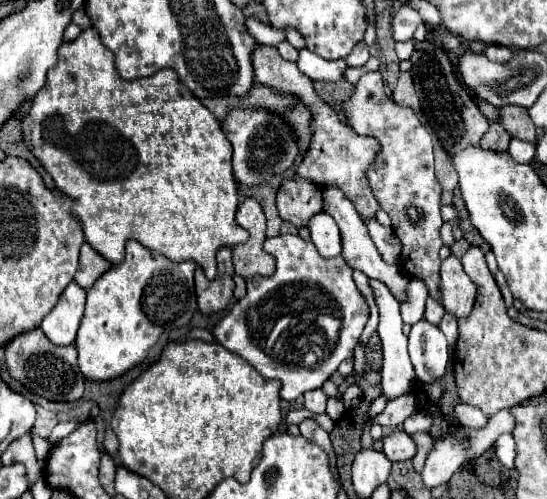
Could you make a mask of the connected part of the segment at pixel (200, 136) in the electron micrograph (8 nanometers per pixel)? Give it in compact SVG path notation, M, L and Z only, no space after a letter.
M86 28L86 30L82 30L82 34L76 40L64 42L58 50L58 56L60 56L58 64L48 72L48 82L34 96L28 114L22 118L22 140L24 140L26 148L40 160L44 170L52 176L56 190L60 190L64 196L74 200L72 214L80 220L86 242L96 252L100 252L108 262L120 264L124 258L124 244L128 240L136 240L142 246L146 246L148 250L168 256L172 262L194 260L198 266L204 268L204 274L208 276L208 280L216 278L216 250L222 246L232 248L232 246L248 240L248 230L238 226L234 220L234 214L238 208L238 184L232 174L232 146L228 144L228 138L220 130L218 120L212 116L212 112L208 112L208 108L202 106L200 100L196 100L192 96L192 92L188 92L188 88L182 88L180 80L176 80L176 74L168 68L164 68L150 77L133 81L122 80L114 68L112 52L102 44L102 40L94 28Z

